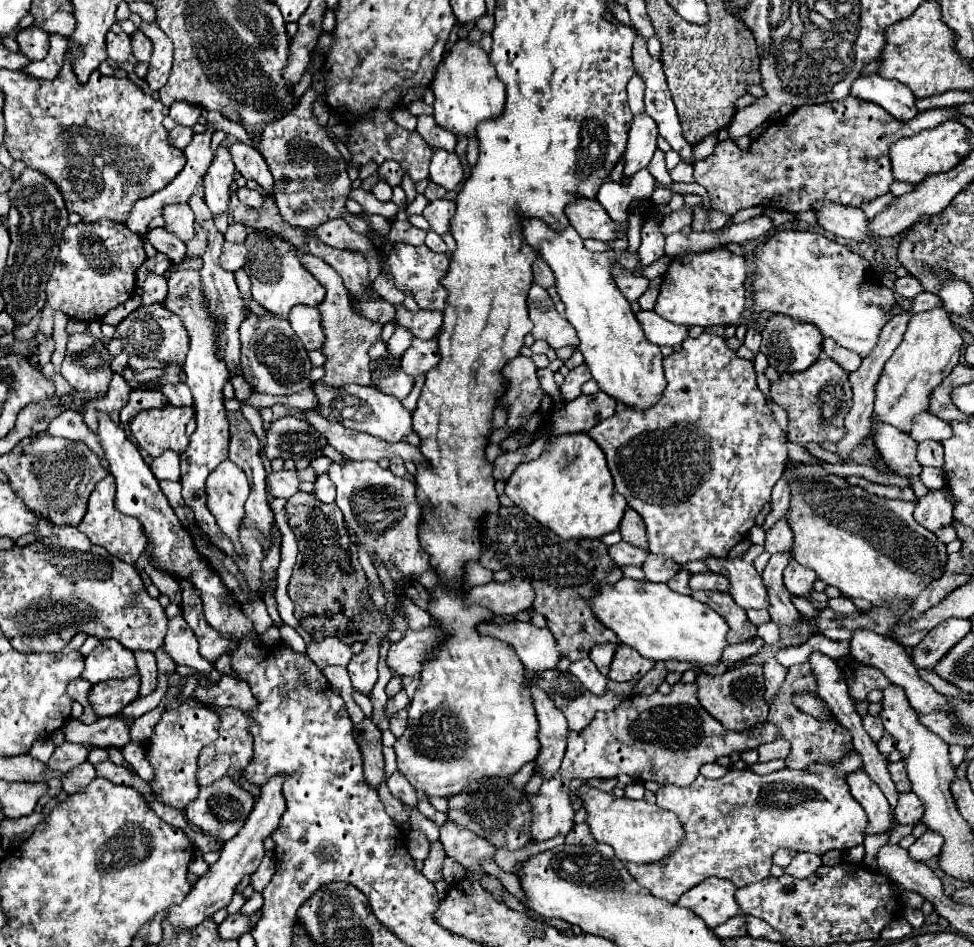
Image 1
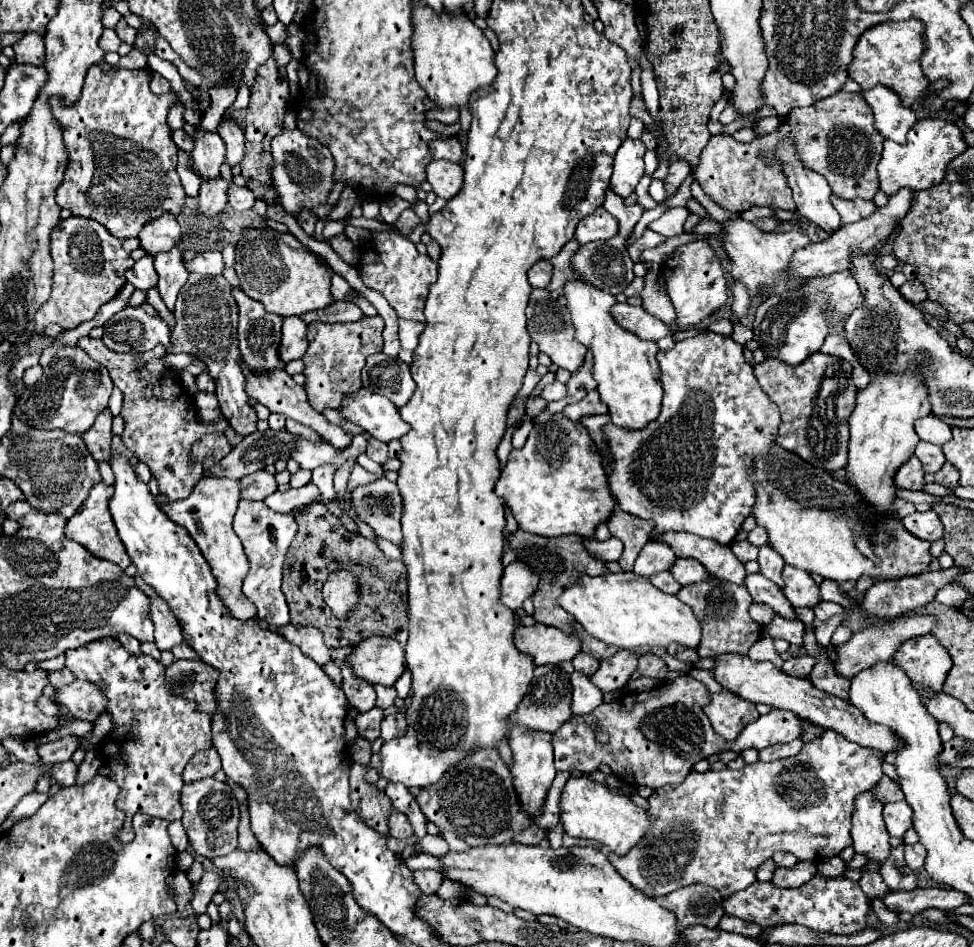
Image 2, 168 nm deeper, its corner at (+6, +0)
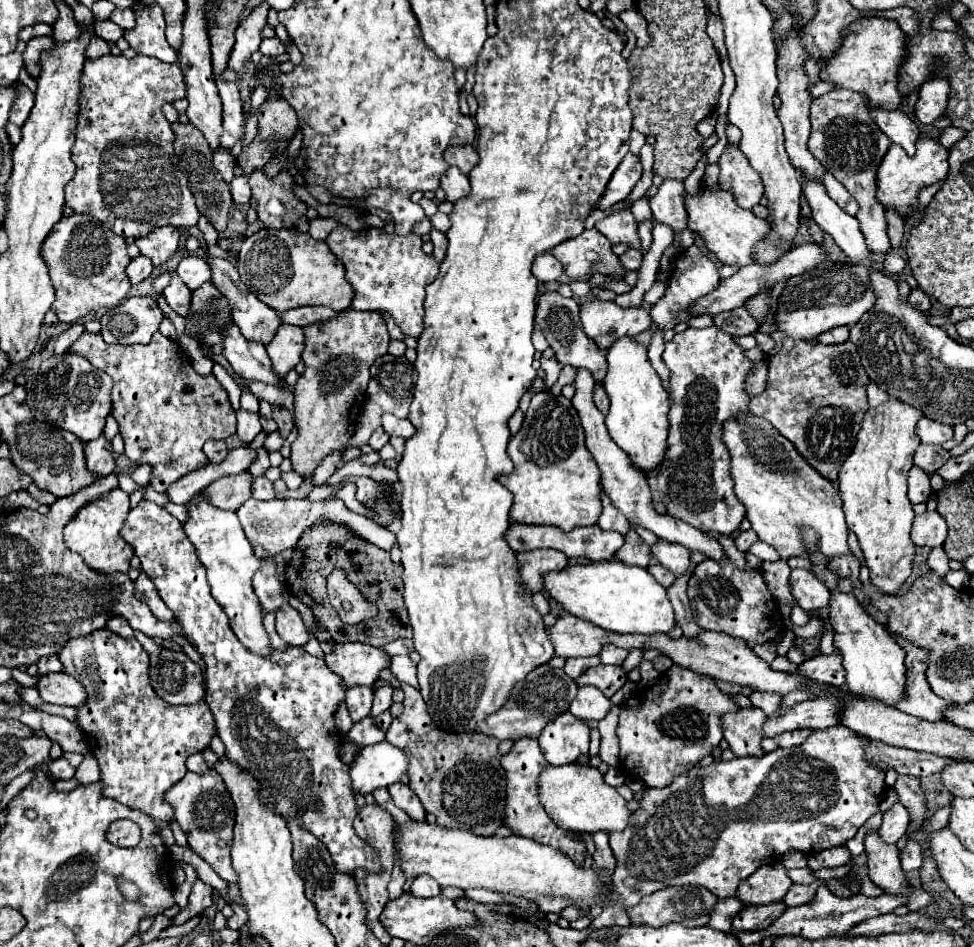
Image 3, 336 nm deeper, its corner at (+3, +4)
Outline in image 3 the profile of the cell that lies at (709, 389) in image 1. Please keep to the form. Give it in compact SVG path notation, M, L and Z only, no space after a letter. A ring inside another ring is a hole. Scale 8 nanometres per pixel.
M714 325L706 329L686 329L682 333L676 333L674 339L666 343L662 359L672 373L672 407L668 415L670 447L664 461L646 475L652 489L652 499L654 503L662 501L672 517L678 517L700 531L718 531L730 535L738 529L740 521L746 515L746 509L734 495L734 483L730 477L730 453L726 451L726 445L722 441L722 423L728 417L736 417L740 411L748 411L750 397L744 391L744 379L752 363L744 357L744 351L734 343L732 337Z

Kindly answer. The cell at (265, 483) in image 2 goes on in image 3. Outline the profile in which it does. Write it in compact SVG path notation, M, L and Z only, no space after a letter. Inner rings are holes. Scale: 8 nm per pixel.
M244 471L240 475L222 477L222 479L210 483L210 487L204 487L200 493L206 495L206 499L210 499L210 503L214 503L214 507L224 507L224 509L236 511L246 499L252 497L250 483L252 483L252 475L248 471Z

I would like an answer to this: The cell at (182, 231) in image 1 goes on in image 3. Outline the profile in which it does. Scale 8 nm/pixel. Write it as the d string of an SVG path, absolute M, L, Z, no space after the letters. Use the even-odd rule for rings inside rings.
M158 227L148 237L136 239L140 255L148 257L156 267L166 263L180 247L180 231L176 227Z

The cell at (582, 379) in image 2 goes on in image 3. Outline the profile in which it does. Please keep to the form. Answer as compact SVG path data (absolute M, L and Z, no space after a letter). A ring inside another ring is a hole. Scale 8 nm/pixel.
M592 299L580 305L580 321L583 331L602 349L610 347L614 339L624 335L636 337L652 325L650 315L642 307L622 309L612 301Z

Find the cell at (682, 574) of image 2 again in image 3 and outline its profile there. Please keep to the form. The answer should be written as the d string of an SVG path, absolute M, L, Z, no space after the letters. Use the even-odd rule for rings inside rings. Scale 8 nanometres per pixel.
M658 539L658 543L652 547L652 555L674 575L690 569L690 551L686 547L678 547L676 543L662 543L662 539Z

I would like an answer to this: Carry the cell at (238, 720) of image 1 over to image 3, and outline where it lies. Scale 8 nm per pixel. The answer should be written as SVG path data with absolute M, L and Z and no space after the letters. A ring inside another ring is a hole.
M196 753L196 755L190 755L190 759L186 761L186 765L188 765L188 771L194 771L194 773L206 773L208 771L208 765L204 763L204 757L202 757L202 753Z

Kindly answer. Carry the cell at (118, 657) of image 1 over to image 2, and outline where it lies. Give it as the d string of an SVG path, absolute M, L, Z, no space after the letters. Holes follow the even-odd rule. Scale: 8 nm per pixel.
M97 639L95 643L87 643L83 647L67 651L65 657L67 657L65 667L77 679L95 683L109 699L107 711L113 715L115 729L103 739L101 755L103 761L111 767L111 779L121 787L117 807L125 811L127 817L133 817L135 813L145 813L151 817L165 819L169 823L181 819L183 815L181 789L185 785L183 769L199 749L209 749L213 745L211 715L199 711L195 703L187 699L173 697L165 689L165 665L161 661L155 661L153 657L147 655L139 655L139 657L129 655L117 639Z

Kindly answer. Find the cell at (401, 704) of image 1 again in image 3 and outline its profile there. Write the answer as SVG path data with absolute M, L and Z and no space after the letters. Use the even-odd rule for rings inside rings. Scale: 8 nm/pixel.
M366 717L366 719L362 719L362 721L352 725L352 729L348 731L348 739L354 745L364 747L364 745L372 745L372 743L384 741L384 733L372 723L372 717Z

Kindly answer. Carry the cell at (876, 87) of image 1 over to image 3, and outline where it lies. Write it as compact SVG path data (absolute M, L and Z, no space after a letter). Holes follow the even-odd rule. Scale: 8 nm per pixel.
M872 111L872 121L888 135L888 139L900 147L912 157L916 153L916 141L920 137L918 125L902 111Z

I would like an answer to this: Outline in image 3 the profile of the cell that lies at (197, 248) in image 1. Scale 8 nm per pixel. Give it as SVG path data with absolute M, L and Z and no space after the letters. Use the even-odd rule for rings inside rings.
M218 149L214 151L214 165L220 171L220 175L226 179L226 183L230 183L234 179L234 165L236 165L236 157L232 157L230 151L226 149Z

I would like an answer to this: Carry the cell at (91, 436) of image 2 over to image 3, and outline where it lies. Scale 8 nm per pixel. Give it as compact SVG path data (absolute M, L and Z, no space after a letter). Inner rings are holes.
M104 435L96 441L88 441L84 449L86 449L86 467L94 471L98 477L106 477L114 471L114 459L112 453L108 451L108 443Z

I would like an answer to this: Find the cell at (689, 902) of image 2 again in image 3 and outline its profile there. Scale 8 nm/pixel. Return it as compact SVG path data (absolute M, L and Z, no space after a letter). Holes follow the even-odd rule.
M686 885L686 887L666 887L662 891L656 891L652 895L646 895L640 899L636 907L628 911L630 921L634 925L650 925L650 927L662 927L668 923L682 923L684 927L698 927L708 925L708 915L714 909L718 897L710 893L704 887L698 885Z

